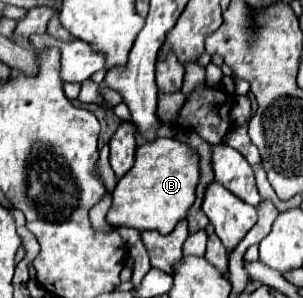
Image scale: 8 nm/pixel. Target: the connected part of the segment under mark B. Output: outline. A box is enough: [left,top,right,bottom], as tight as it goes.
[106,139,200,235]

